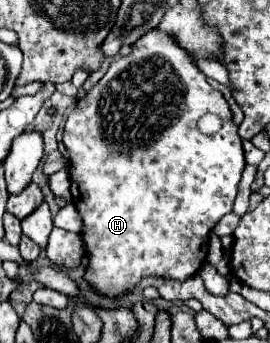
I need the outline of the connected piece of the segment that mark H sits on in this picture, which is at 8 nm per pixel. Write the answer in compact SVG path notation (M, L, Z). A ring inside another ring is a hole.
M152 29L144 37L140 37L132 53L128 57L118 57L116 61L110 63L106 75L94 85L76 105L76 109L68 115L66 127L64 127L64 145L70 153L70 179L72 179L72 201L82 217L82 241L86 249L86 273L84 279L94 287L100 295L110 297L110 299L122 299L124 295L132 293L134 287L144 279L144 277L164 277L164 279L174 279L174 281L184 281L200 271L200 267L206 263L208 255L208 233L212 227L218 223L222 215L232 211L234 197L236 197L236 187L242 177L242 169L246 167L244 161L244 151L242 151L242 139L238 135L238 127L232 121L230 107L224 99L224 95L218 89L212 89L200 73L200 69L194 65L190 55L176 45L176 41L160 31Z

